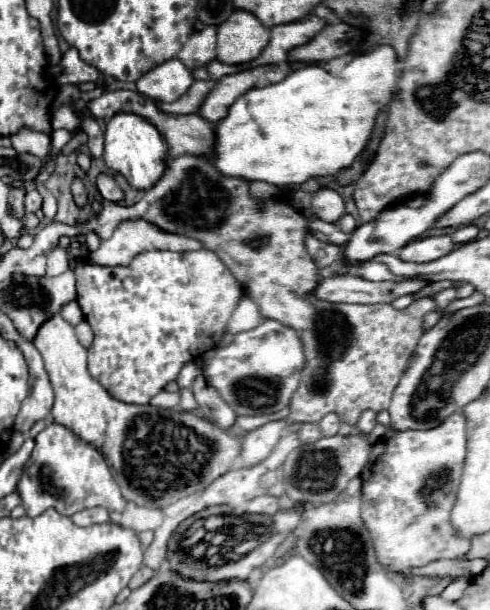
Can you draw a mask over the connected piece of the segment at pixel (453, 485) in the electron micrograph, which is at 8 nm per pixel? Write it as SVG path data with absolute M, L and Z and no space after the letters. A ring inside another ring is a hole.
M451 414L443 424L437 424L429 430L407 430L407 432L395 432L391 426L387 426L387 434L373 446L373 462L369 464L369 470L363 476L363 490L361 490L361 502L363 502L363 522L367 530L373 536L373 546L377 552L379 564L387 568L393 574L401 574L407 578L407 582L413 580L413 568L427 566L433 560L443 558L461 558L469 550L469 540L459 536L455 528L451 528L451 508L455 504L455 494L459 486L459 476L465 460L465 418L461 414ZM441 476L447 480L443 488L437 488L433 492L425 492L431 478Z

